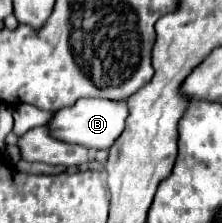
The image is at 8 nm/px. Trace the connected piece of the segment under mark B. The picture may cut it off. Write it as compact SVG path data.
M79 99L77 103L57 109L47 123L49 135L63 141L83 145L87 149L109 149L123 133L127 119L127 105L107 99Z

